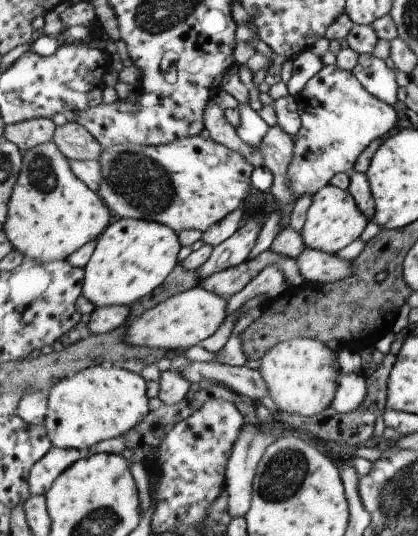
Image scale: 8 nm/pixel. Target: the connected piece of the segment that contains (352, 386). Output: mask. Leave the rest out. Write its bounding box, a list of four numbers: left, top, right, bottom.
[332,373,368,413]

